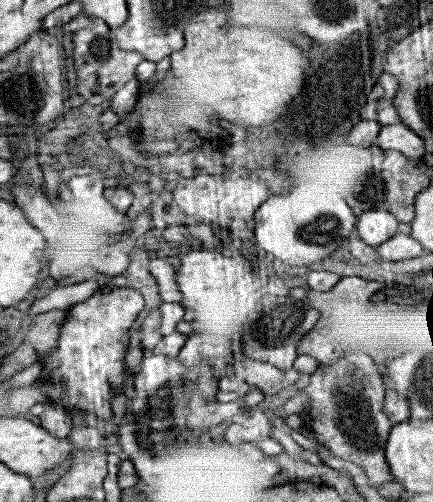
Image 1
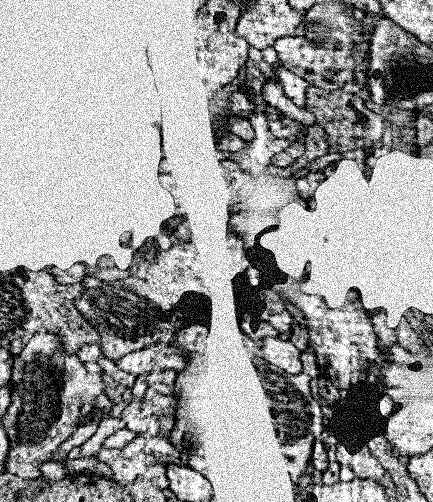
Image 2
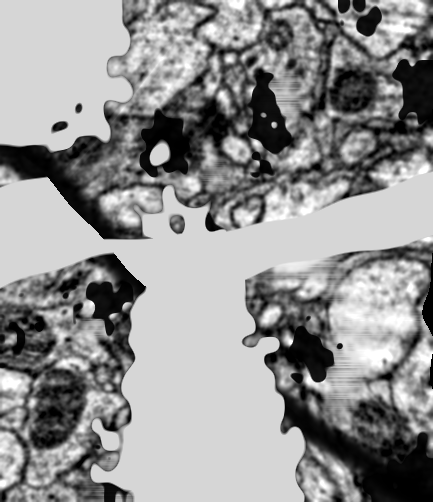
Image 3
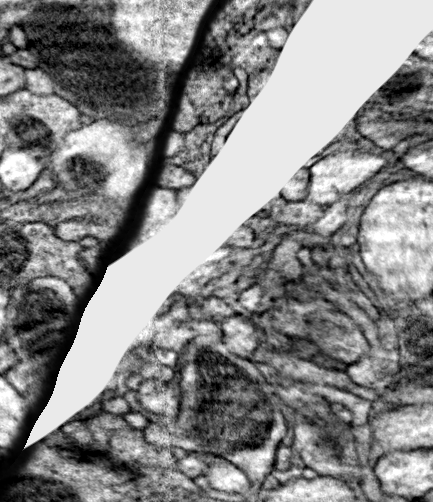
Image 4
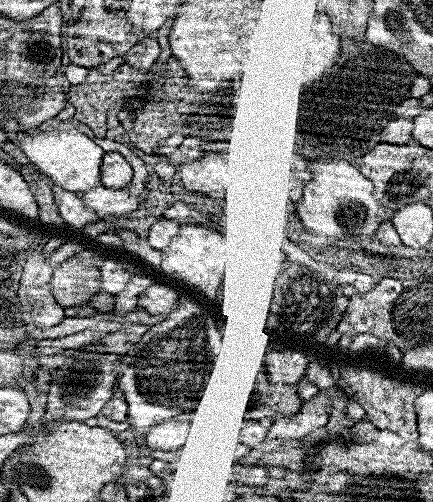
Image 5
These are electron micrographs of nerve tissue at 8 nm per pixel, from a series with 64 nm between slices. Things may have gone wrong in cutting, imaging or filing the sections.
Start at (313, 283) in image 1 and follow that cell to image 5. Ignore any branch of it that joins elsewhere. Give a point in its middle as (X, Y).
(364, 284)

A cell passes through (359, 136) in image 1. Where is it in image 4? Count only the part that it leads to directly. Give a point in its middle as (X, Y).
(38, 84)

